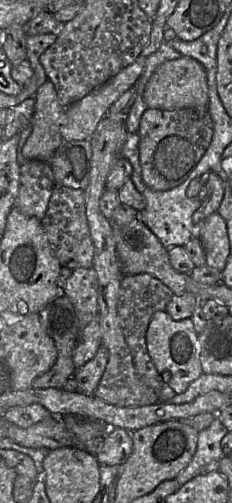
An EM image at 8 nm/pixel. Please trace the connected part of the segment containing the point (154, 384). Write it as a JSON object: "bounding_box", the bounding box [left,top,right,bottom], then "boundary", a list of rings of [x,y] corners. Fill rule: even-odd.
{"bounding_box":[118,273,176,402],"boundary":[[[144,273],[124,275],[118,296],[118,318],[125,340],[133,356],[136,373],[145,385],[151,387],[155,391],[159,398],[159,402],[169,402],[176,393],[157,371],[148,353],[146,334],[153,314],[158,311],[166,311],[167,304],[173,295],[173,292],[168,286],[154,276]]]}

